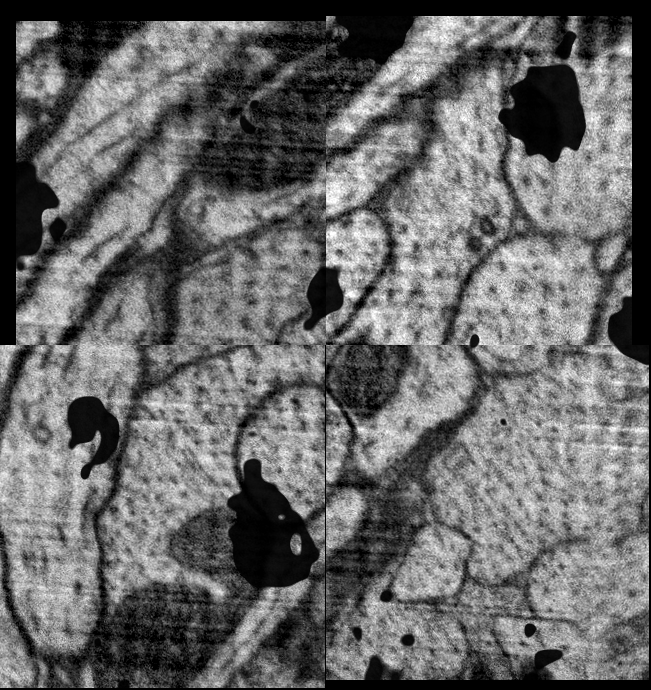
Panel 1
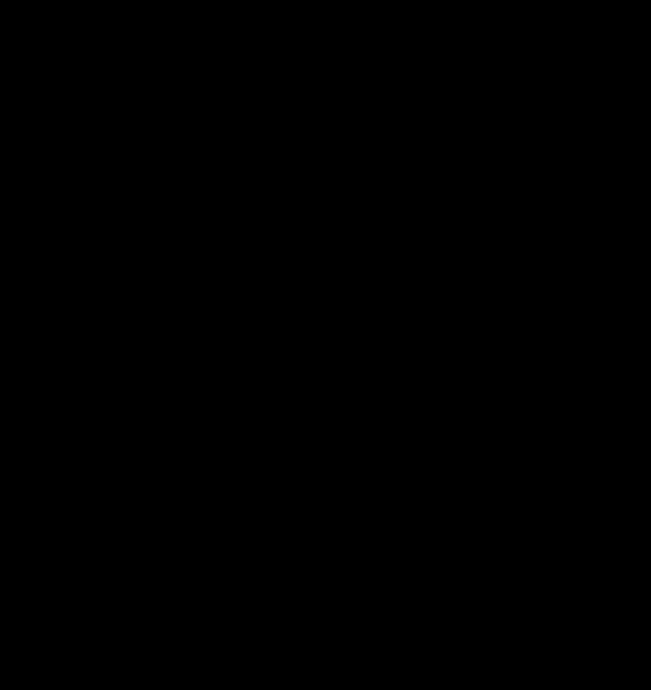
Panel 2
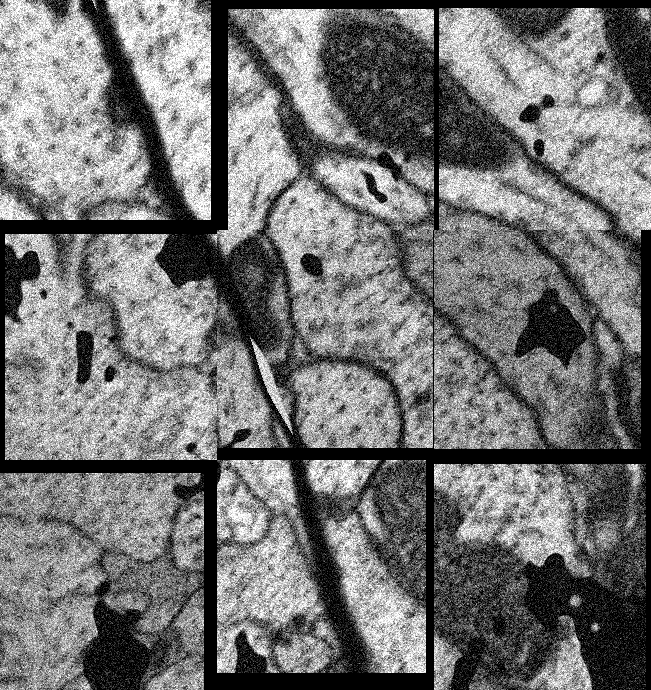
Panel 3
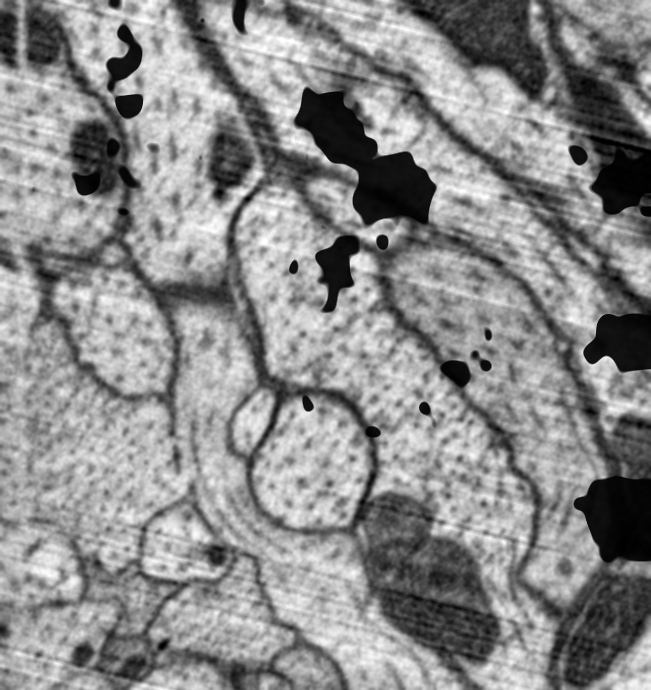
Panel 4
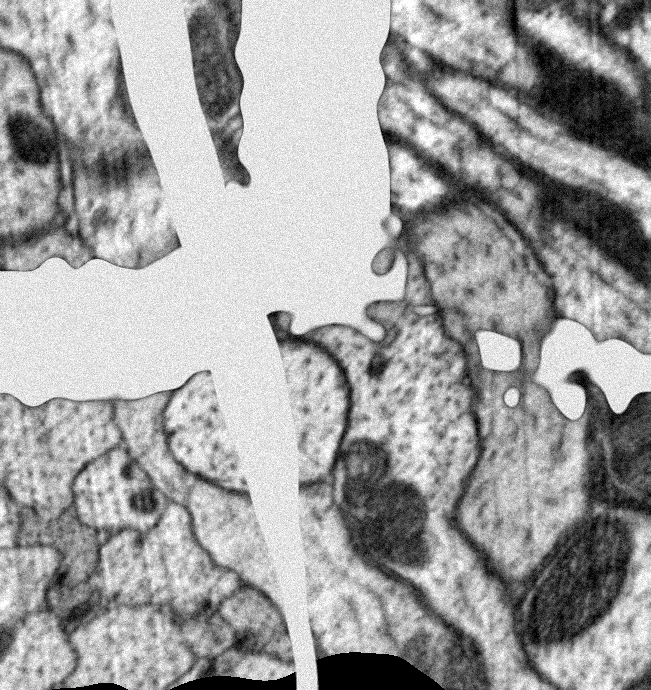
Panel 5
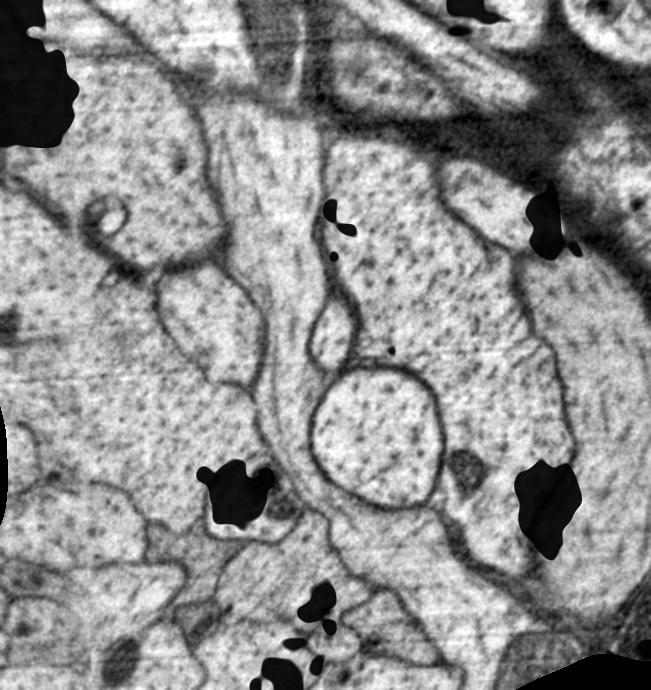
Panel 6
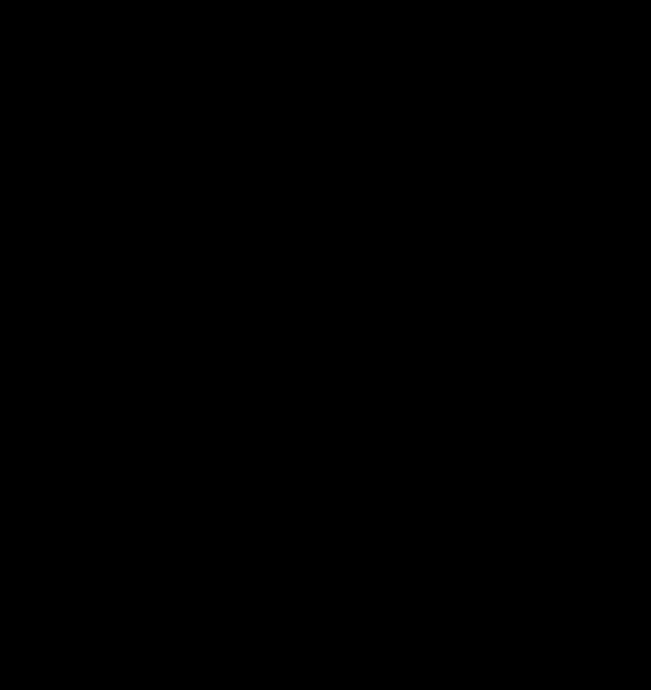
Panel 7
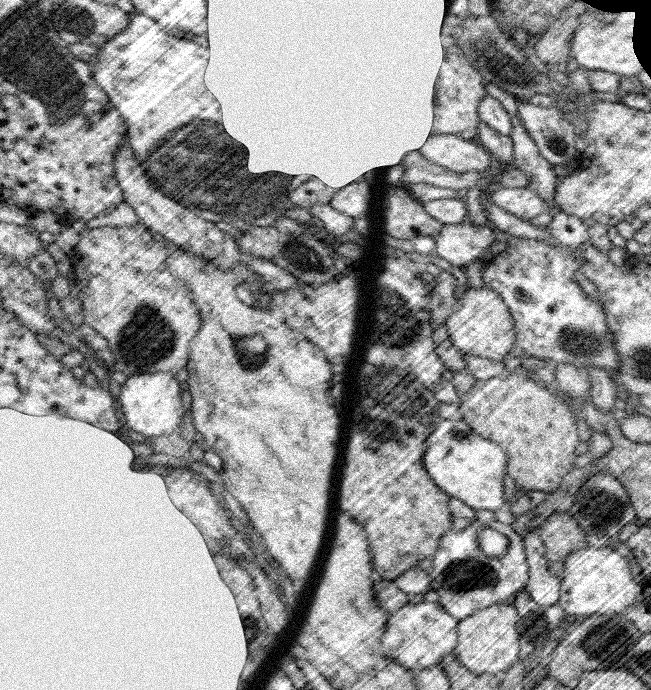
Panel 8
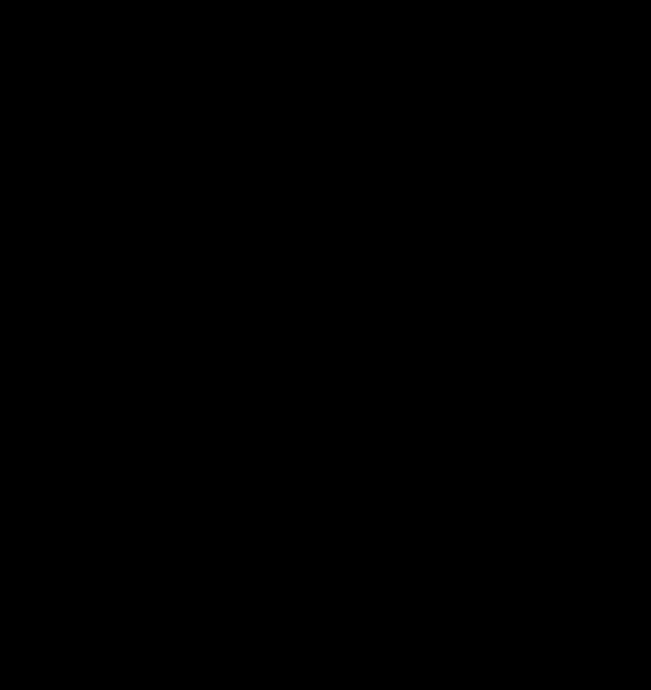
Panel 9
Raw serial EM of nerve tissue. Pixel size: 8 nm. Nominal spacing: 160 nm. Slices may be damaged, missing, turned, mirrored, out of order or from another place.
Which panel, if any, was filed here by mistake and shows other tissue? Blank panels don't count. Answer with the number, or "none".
8

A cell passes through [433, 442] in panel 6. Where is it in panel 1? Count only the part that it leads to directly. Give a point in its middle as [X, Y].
[292, 456]

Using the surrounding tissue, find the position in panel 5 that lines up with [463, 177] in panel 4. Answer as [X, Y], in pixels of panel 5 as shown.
[442, 116]

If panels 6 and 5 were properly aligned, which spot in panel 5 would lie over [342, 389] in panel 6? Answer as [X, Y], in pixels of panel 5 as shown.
[197, 384]

